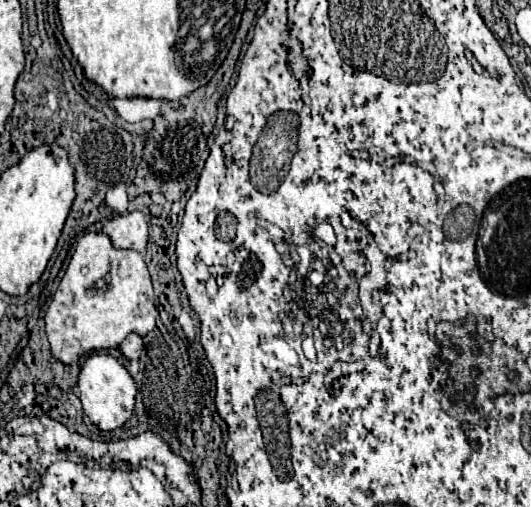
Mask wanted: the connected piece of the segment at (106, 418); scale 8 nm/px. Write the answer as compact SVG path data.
M107 352L89 354L85 364L81 366L77 390L79 390L79 400L83 404L83 412L89 416L89 420L99 430L115 430L115 428L123 426L133 414L135 392L137 392L135 382L131 378L131 374L127 372L127 368L115 356L111 356Z

